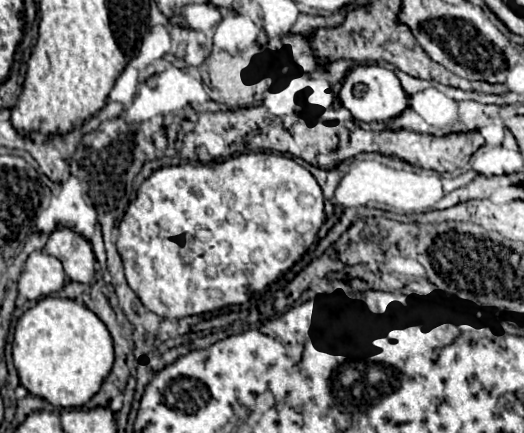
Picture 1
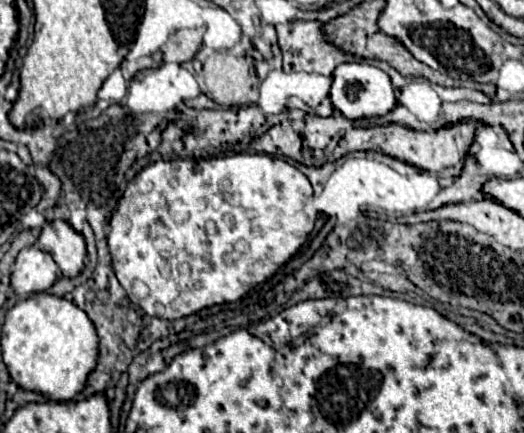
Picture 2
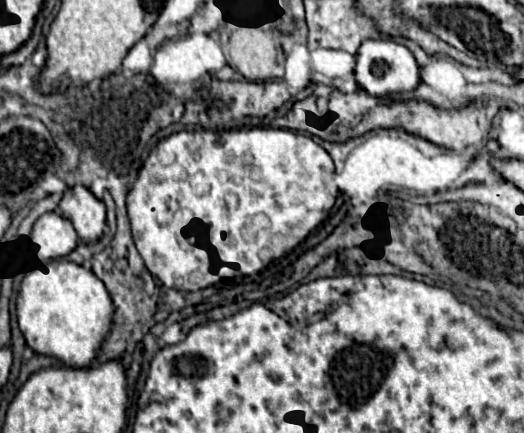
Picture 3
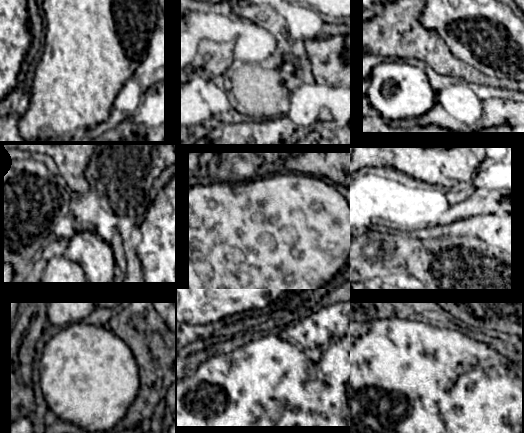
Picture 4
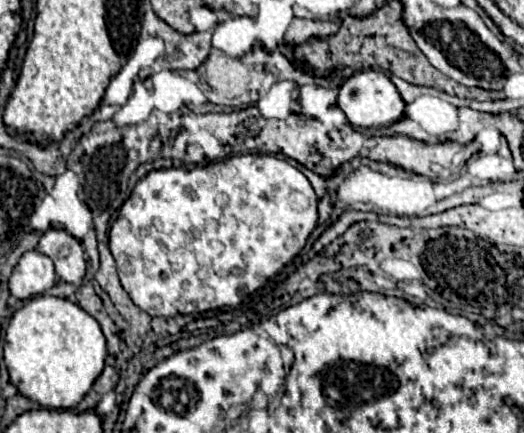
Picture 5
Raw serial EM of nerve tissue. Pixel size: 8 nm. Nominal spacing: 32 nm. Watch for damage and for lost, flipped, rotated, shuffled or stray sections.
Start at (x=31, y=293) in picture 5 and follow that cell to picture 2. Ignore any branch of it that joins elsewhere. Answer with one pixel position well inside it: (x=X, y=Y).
(x=34, y=272)

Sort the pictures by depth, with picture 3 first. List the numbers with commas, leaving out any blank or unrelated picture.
3, 2, 4, 1, 5

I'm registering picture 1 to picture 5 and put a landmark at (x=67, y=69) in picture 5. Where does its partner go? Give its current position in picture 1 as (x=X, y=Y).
(x=72, y=71)

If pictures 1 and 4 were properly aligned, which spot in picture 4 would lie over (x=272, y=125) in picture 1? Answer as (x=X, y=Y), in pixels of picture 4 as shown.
(x=296, y=137)

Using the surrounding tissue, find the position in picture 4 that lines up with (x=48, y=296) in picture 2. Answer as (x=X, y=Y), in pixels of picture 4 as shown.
(x=85, y=325)

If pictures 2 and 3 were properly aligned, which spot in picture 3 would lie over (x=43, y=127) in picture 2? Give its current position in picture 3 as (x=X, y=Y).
(x=68, y=94)

